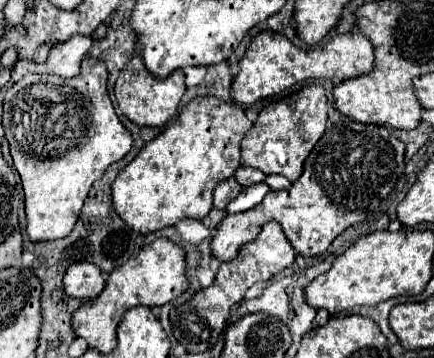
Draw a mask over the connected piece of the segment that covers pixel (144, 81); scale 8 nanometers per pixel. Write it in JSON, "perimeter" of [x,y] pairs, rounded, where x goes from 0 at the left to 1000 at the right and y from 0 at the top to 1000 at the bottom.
{"perimeter":[[[311,154],[288,198],[279,198],[270,232],[265,232],[265,277],[274,304],[283,310],[283,321],[306,338],[320,355],[385,355],[385,344],[394,338],[394,327],[408,316],[412,304],[412,282],[426,265],[426,232],[422,232],[426,209],[422,198],[399,198],[399,209],[389,209],[389,221],[353,221],[343,215],[343,198],[334,198],[334,182],[325,176],[325,159]]]}

